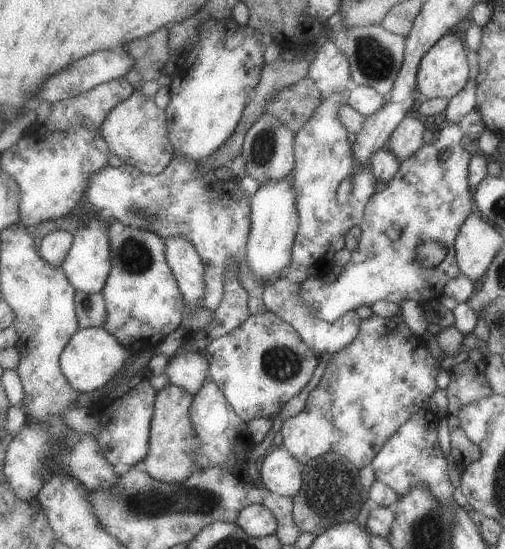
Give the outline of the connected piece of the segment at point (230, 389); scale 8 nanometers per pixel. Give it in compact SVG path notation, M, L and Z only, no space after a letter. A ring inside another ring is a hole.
M270 311L252 314L239 328L210 342L204 354L210 361L211 376L229 398L236 413L247 422L258 417L272 419L280 415L288 401L309 387L315 377L314 371L320 365L320 355L306 343L301 333L290 322Z

